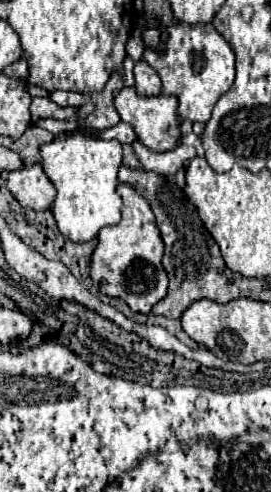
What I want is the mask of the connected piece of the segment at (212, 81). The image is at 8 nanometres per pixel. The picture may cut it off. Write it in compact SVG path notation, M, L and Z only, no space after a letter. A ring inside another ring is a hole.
M177 21L175 25L165 27L167 41L165 41L165 53L159 55L159 61L155 65L161 81L163 81L163 95L177 97L179 107L177 115L181 119L207 123L213 111L213 105L217 99L227 93L235 79L235 55L227 41L217 33L217 29L211 23L197 23L189 25L183 21Z

